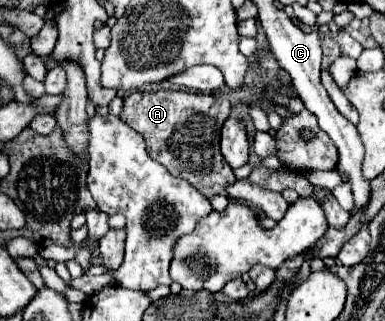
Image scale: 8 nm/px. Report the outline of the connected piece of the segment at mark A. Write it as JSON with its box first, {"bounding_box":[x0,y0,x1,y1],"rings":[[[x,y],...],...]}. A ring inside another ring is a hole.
{"bounding_box":[119,91,235,197],"rings":[[[135,91],[125,97],[125,107],[119,117],[131,129],[135,129],[145,137],[149,157],[153,157],[157,163],[167,167],[167,171],[173,173],[175,177],[187,179],[205,197],[211,197],[215,193],[227,195],[225,185],[235,181],[233,169],[229,167],[229,163],[223,159],[219,151],[219,133],[229,115],[231,115],[231,103],[225,97],[191,93],[191,91]]]}

